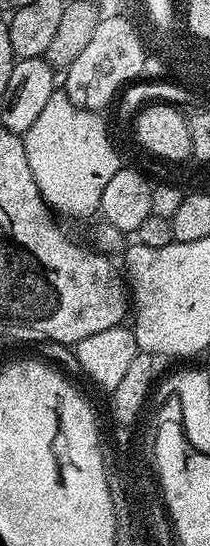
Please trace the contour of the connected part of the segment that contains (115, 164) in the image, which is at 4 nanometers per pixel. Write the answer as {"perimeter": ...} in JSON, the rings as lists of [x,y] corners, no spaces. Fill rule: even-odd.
{"perimeter":[[[53,95],[38,115],[38,119],[22,135],[26,147],[26,159],[30,163],[30,171],[38,183],[40,193],[49,206],[55,207],[59,213],[69,213],[72,217],[88,217],[95,214],[100,207],[102,191],[106,191],[106,183],[122,168],[122,161],[108,138],[108,129],[99,112],[78,109],[66,95]]]}

